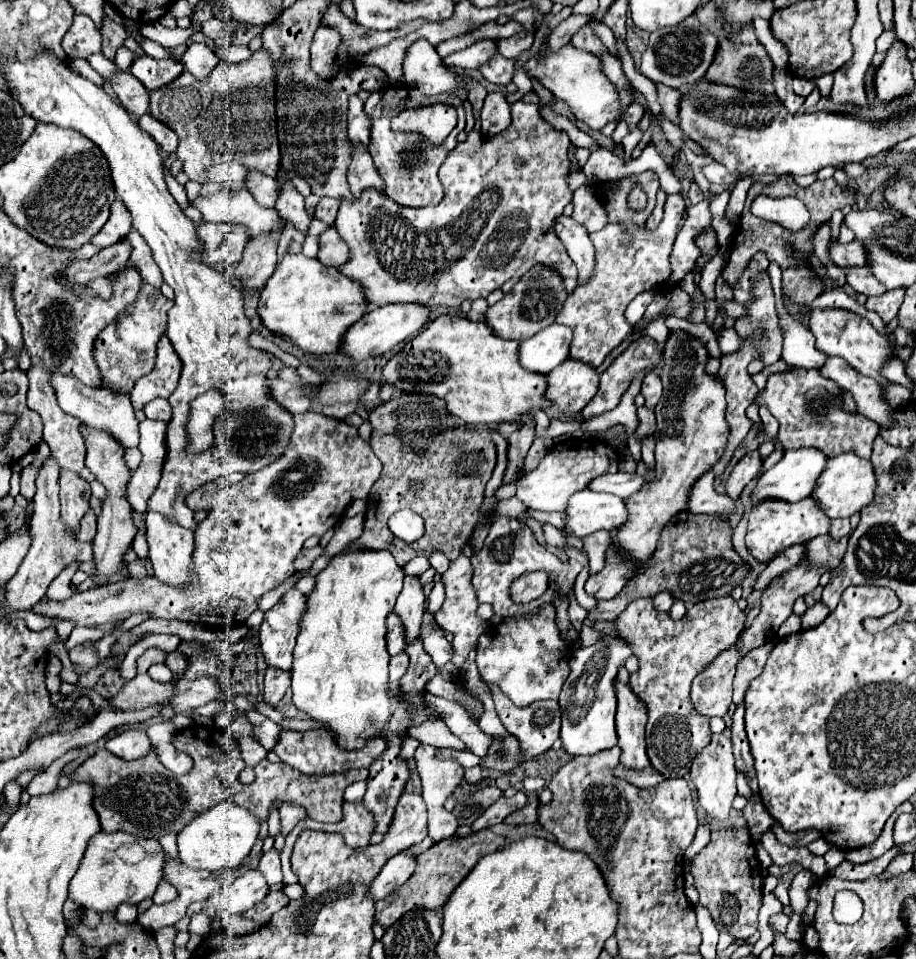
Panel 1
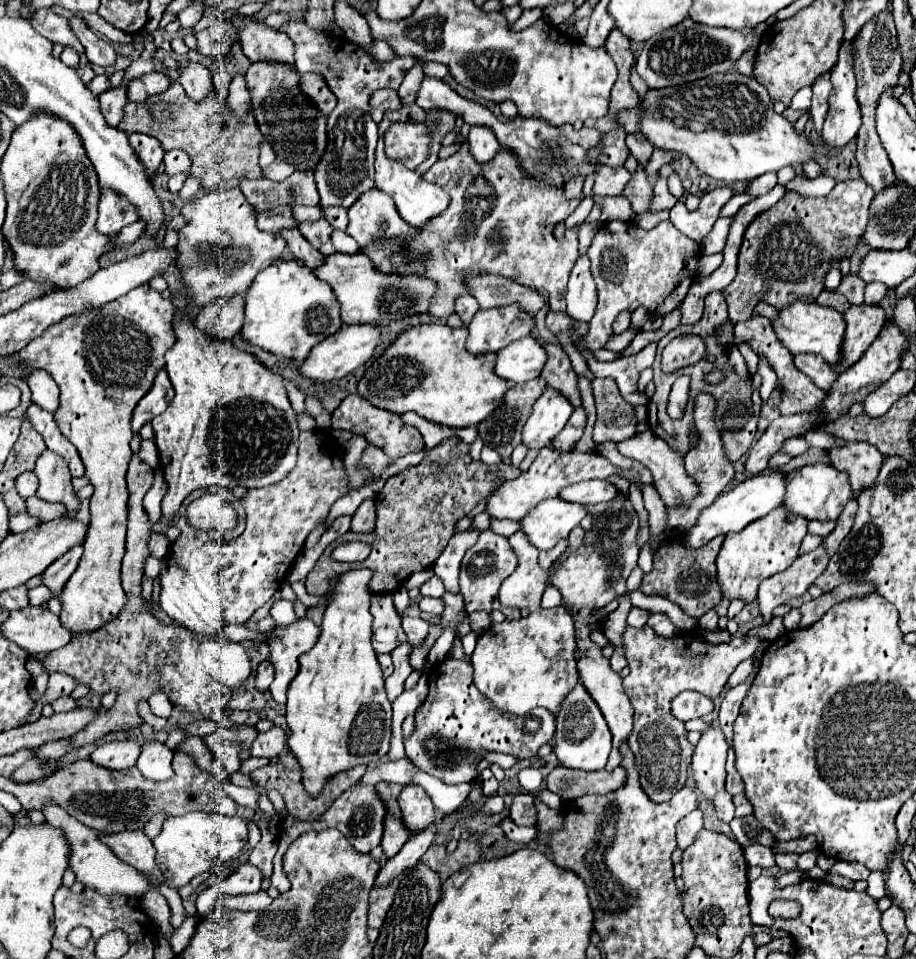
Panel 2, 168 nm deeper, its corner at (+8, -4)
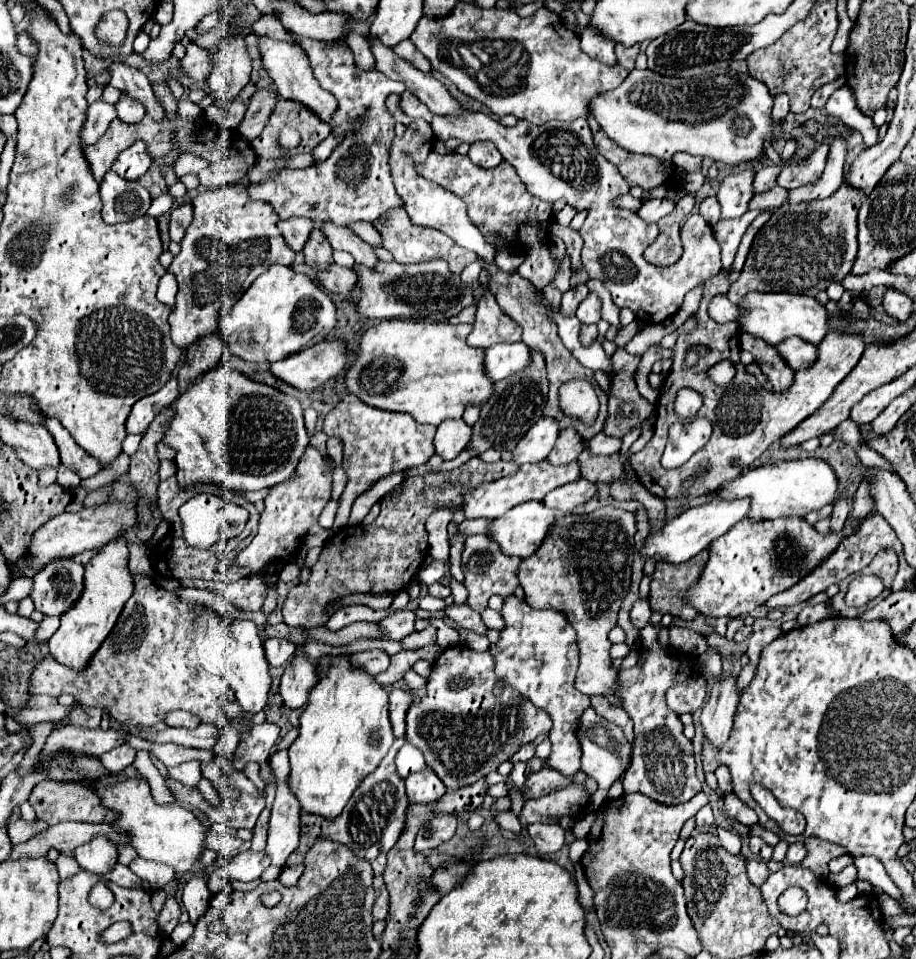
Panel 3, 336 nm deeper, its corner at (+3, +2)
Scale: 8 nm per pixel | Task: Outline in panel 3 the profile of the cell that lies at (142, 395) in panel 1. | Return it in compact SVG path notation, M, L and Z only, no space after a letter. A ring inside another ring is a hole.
M175 377L169 379L169 383L159 389L153 395L143 397L131 411L131 415L127 417L127 433L143 433L143 429L147 429L149 421L153 421L167 405L171 405L171 401L177 397L177 385L175 385Z

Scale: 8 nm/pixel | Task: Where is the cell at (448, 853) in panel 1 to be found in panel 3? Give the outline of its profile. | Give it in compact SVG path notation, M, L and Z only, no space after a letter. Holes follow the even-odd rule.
M373 877L373 889L375 889L375 903L373 903L373 919L381 921L389 913L389 893L385 889L383 877Z

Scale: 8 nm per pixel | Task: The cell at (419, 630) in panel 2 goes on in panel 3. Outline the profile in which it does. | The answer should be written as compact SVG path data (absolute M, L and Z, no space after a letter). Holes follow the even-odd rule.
M401 609L393 615L387 615L385 619L379 621L379 629L383 631L381 639L401 641L405 635L413 631L413 623L415 623L415 613L409 609Z

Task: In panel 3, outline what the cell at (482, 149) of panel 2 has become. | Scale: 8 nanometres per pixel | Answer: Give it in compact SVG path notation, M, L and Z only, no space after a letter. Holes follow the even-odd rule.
M477 141L475 145L471 145L469 149L469 159L477 165L477 167L483 167L483 169L493 169L497 167L503 157L501 153L495 149L495 145L487 143L487 141Z

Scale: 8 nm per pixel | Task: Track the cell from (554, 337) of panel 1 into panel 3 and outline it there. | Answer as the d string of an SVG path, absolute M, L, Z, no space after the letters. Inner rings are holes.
M499 343L491 349L485 349L483 369L491 381L501 381L511 373L519 373L519 369L527 367L529 347L525 343Z

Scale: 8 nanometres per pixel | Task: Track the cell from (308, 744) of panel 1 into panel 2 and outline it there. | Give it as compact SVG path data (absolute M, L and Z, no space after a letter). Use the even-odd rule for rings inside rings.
M272 727L270 731L266 733L260 733L258 739L254 741L254 747L252 747L252 755L254 757L280 757L282 753L290 753L290 747L288 747L288 731L284 731L282 727Z

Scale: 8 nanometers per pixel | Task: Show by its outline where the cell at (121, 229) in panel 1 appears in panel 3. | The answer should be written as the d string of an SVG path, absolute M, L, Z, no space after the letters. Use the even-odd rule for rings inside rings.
M109 171L99 183L99 195L103 201L103 221L123 223L147 213L151 205L149 191L137 181L121 179L117 173Z

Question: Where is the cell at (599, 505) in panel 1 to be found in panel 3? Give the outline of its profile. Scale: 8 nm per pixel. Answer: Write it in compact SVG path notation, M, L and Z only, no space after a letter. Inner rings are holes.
M527 501L525 505L517 505L503 517L493 519L487 527L487 537L493 539L499 545L501 553L509 557L529 557L539 547L539 541L543 541L543 533L547 533L547 525L555 521L555 513L557 513L555 509L547 509L541 501Z

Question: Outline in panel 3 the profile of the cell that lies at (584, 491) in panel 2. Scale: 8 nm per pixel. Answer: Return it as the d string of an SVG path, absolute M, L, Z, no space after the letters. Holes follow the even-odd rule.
M577 479L547 493L547 497L543 499L543 505L549 509L557 509L561 513L569 513L575 507L585 505L589 499L593 499L595 493L597 493L595 483L587 479Z

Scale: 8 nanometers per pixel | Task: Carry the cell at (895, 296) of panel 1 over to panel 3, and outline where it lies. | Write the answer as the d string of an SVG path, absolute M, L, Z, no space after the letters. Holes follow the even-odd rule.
M731 267L721 269L715 277L703 281L703 299L701 305L695 313L697 319L697 327L691 333L679 333L677 343L673 347L675 351L675 359L673 359L673 367L671 373L667 375L661 391L659 391L659 401L655 407L657 419L655 419L655 433L651 437L651 441L631 457L633 463L633 471L639 477L639 483L655 497L659 499L675 499L681 493L681 485L685 479L695 477L695 485L691 485L691 489L685 493L687 501L705 495L709 491L715 491L719 485L723 485L723 481L731 481L735 477L739 477L739 473L749 467L757 457L761 457L761 453L775 441L779 441L781 437L785 437L789 431L793 431L803 419L807 419L809 415L813 415L835 391L835 387L851 373L851 369L857 365L857 361L861 359L861 353L865 349L863 337L855 335L855 333L843 333L843 331L831 331L819 345L817 345L817 359L811 367L795 371L793 383L789 389L777 393L777 391L767 391L763 389L759 383L753 383L755 387L749 387L747 381L755 381L755 377L745 375L743 365L739 361L739 329L735 329L735 323L725 323L719 325L715 323L709 315L707 315L707 305L711 301L711 297L715 295L725 295L729 289L729 273ZM693 347L705 347L707 353L695 363L695 365L687 365L685 363L685 353ZM719 361L731 361L733 367L737 369L733 381L727 387L719 387L713 381L709 381L707 371L709 367L717 365ZM679 389L695 389L697 393L701 393L703 397L703 405L699 409L701 417L707 417L713 425L713 435L709 439L709 443L699 449L687 463L683 463L681 467L675 469L663 469L661 467L661 455L665 449L665 441L667 441L667 431L669 427L677 421L677 413L673 411L673 403L677 397Z

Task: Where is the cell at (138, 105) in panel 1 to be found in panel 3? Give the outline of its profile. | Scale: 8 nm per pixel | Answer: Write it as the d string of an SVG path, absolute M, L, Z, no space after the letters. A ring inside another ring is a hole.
M95 101L93 105L89 105L87 109L87 121L83 123L83 129L79 133L79 141L81 145L93 145L105 131L107 125L115 119L115 105L103 103L103 101Z

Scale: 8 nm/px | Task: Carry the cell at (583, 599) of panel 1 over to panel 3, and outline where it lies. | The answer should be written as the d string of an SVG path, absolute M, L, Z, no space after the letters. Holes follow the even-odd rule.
M645 576L642 578L640 584L640 597L635 601L633 609L631 609L631 623L635 629L643 629L649 619L651 619L651 609L649 609L649 587L647 584L650 584L651 576Z

